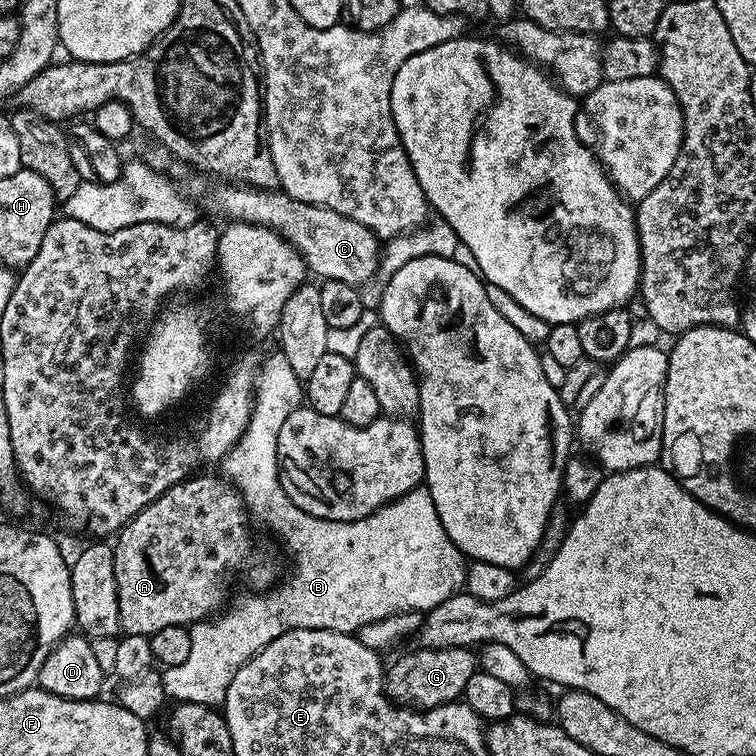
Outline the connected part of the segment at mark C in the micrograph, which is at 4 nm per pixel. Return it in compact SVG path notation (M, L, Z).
M224 182L212 192L212 200L216 208L225 216L225 221L241 224L256 224L259 228L272 228L283 240L288 241L304 258L305 269L321 281L337 280L347 284L364 286L369 283L379 264L381 241L362 222L354 222L354 218L346 218L326 206L314 206L310 202L298 202L290 198L282 190L267 188L250 188L243 184Z

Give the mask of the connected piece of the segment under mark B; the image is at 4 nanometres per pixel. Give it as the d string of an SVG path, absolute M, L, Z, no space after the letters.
M273 350L265 360L261 359L258 364L258 371L256 374L256 395L252 397L250 422L246 426L242 438L238 438L238 442L224 455L222 461L222 467L224 467L224 472L222 471L223 479L227 480L228 483L239 492L241 498L244 499L244 507L248 509L249 517L251 517L257 525L260 523L262 527L269 528L269 530L284 543L285 550L292 555L292 577L290 577L285 584L280 584L277 588L272 588L269 592L262 593L261 596L240 596L236 601L233 599L231 601L231 604L233 603L232 609L230 609L230 604L230 607L223 614L217 615L215 618L200 620L196 624L191 625L190 654L187 655L186 662L183 662L181 665L165 667L162 672L164 690L169 701L200 703L211 706L223 705L224 699L226 698L226 690L230 686L234 674L238 674L238 670L242 665L247 664L250 658L254 658L266 646L270 646L270 642L274 642L274 638L282 638L282 634L286 634L290 630L309 628L310 630L334 630L335 632L350 632L354 634L360 627L365 626L366 623L378 622L379 619L388 618L399 612L420 612L427 614L434 606L446 602L446 598L455 596L457 592L465 587L465 580L468 572L466 558L458 550L458 546L454 546L454 542L450 542L446 530L442 530L442 521L438 518L438 510L434 510L434 498L430 498L427 487L421 486L418 488L411 488L405 496L400 496L396 500L391 500L389 504L384 504L377 512L372 512L369 516L362 518L361 520L323 520L317 516L311 516L309 512L303 512L298 506L294 506L294 502L290 502L290 498L286 494L286 490L280 481L278 434L282 431L282 426L285 424L286 418L290 418L290 414L294 414L294 410L298 410L302 407L302 401L304 399L304 384L298 382L293 367L287 364L284 353L279 350Z

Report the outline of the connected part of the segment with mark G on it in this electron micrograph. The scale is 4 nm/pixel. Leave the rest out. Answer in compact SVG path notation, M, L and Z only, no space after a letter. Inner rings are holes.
M417 647L416 652L408 652L400 656L396 664L389 663L384 674L384 691L393 702L423 710L426 708L437 708L443 704L450 704L459 701L466 690L466 682L470 674L478 671L478 656L472 648L421 648Z

